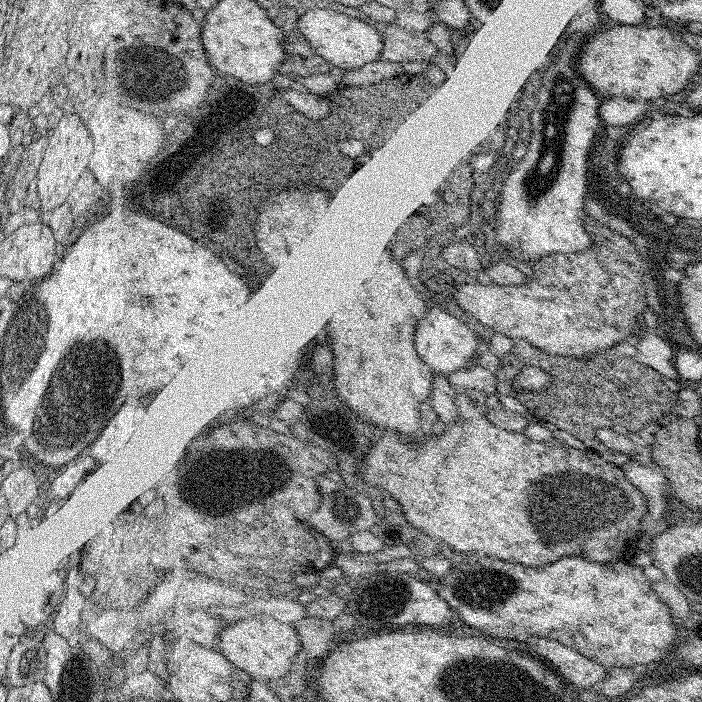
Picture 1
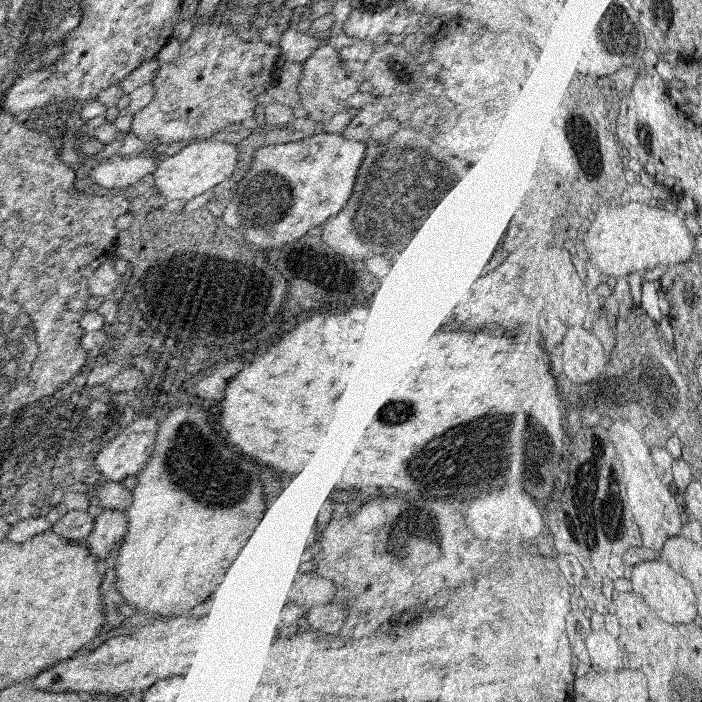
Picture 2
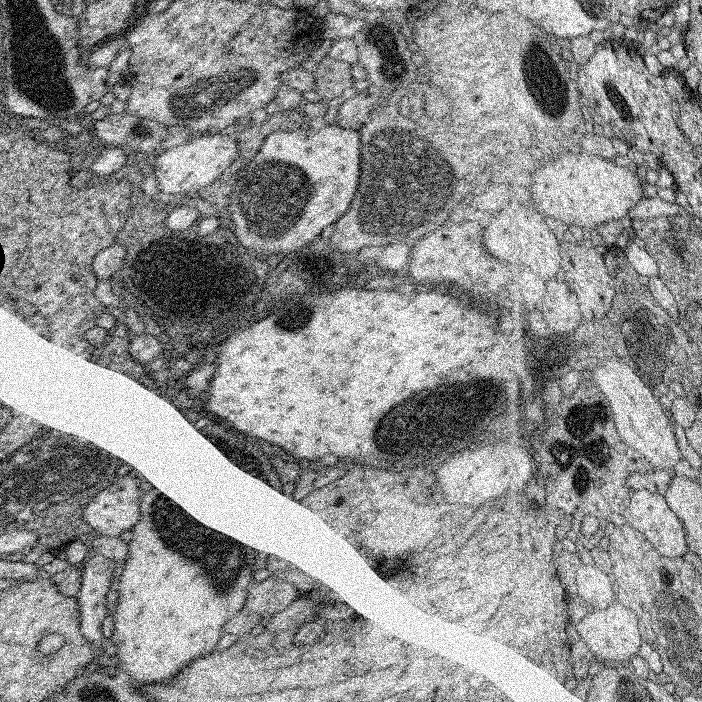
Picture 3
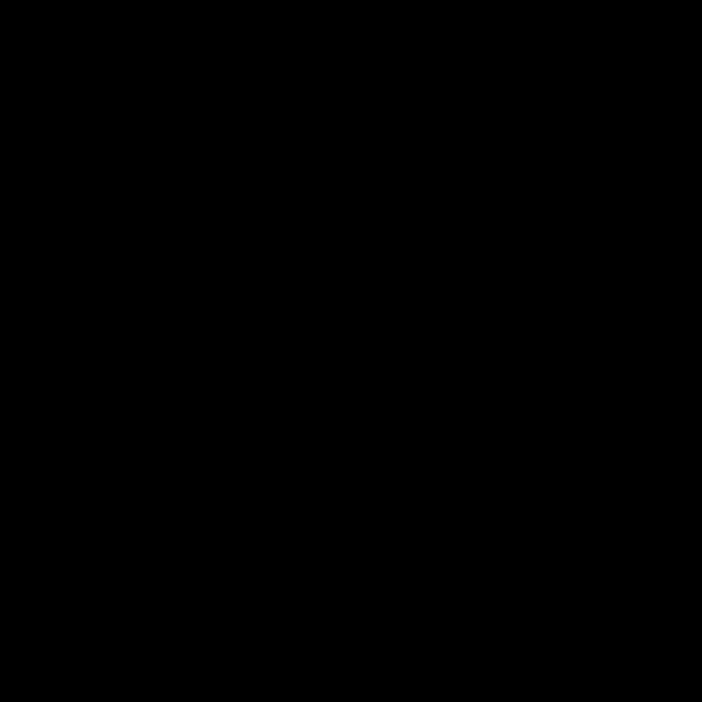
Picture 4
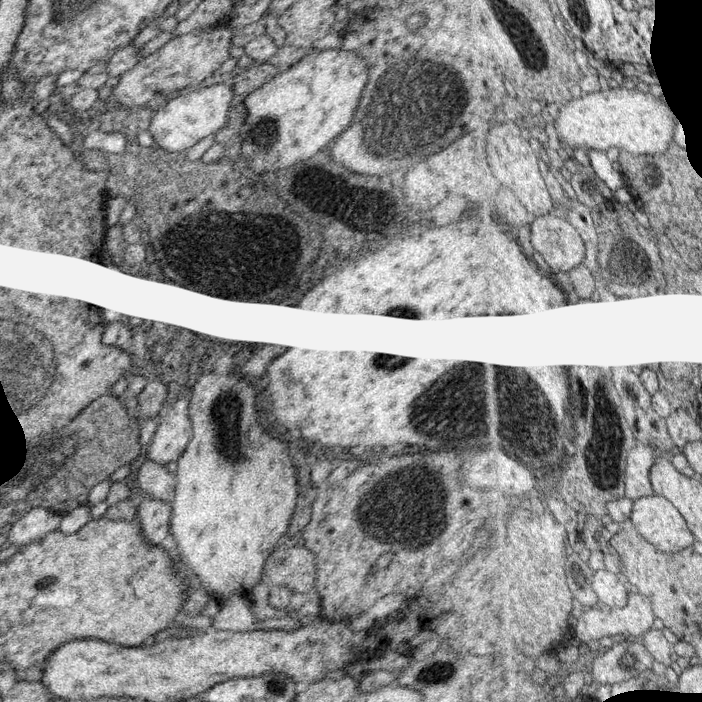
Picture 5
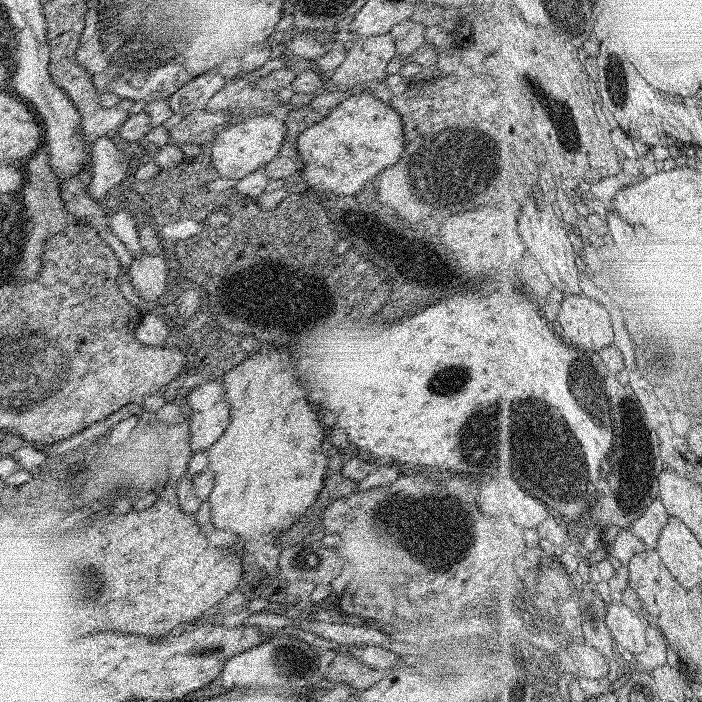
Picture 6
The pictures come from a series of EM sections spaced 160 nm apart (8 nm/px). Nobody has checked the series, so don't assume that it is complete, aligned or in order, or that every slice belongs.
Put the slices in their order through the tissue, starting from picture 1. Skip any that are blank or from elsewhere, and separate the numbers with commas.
1, 6, 5, 2, 3

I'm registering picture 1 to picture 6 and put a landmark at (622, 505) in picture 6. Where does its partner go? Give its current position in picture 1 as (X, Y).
(20, 441)

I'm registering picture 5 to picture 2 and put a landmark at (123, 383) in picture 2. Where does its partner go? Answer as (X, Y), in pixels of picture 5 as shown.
(130, 387)

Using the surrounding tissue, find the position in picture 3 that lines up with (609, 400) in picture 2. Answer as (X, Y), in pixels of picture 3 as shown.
(609, 345)

